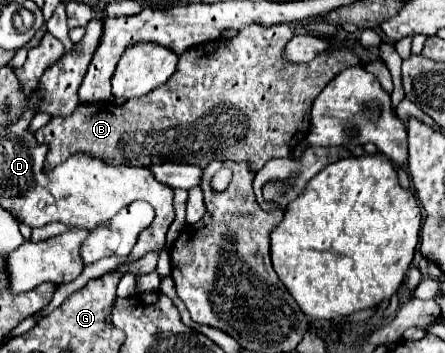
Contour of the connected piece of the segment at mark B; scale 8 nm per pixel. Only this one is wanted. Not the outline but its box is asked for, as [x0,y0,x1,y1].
[35,24,361,172]

